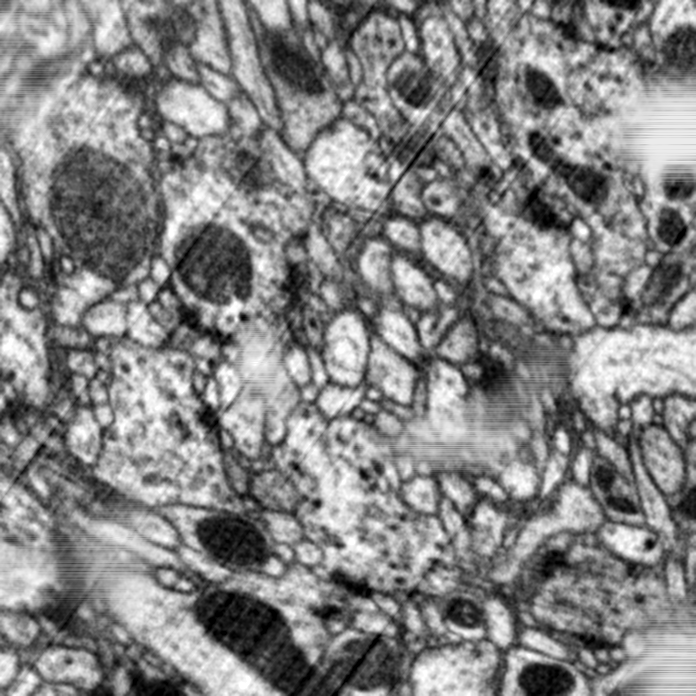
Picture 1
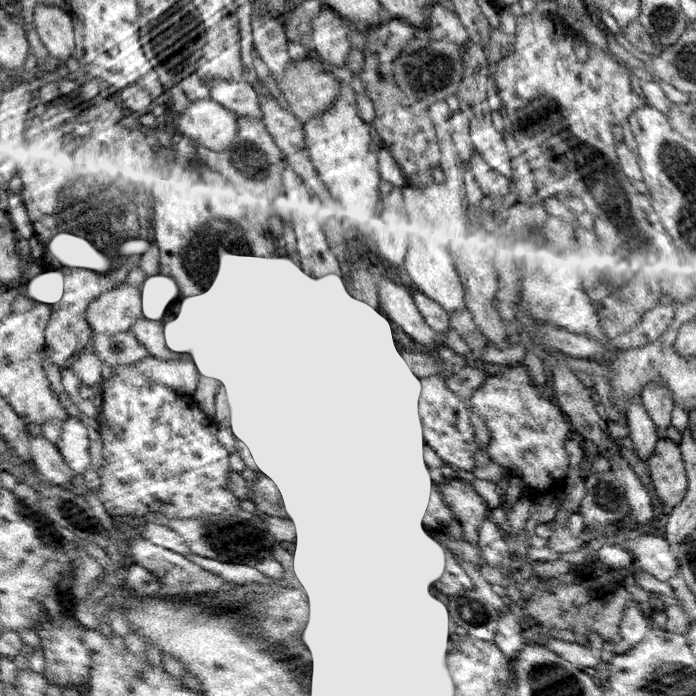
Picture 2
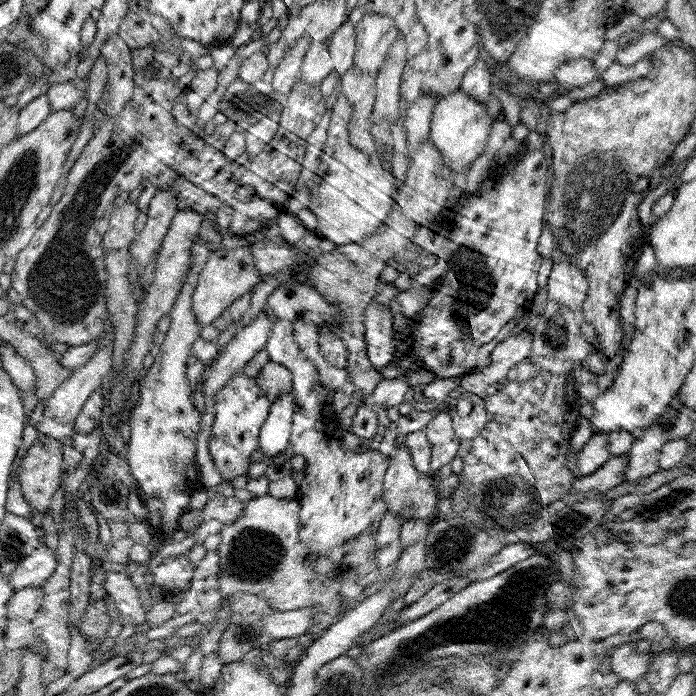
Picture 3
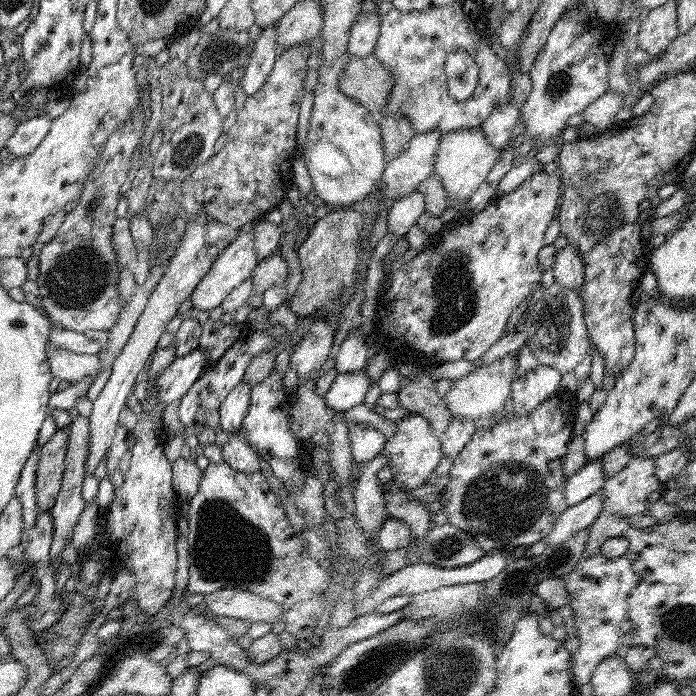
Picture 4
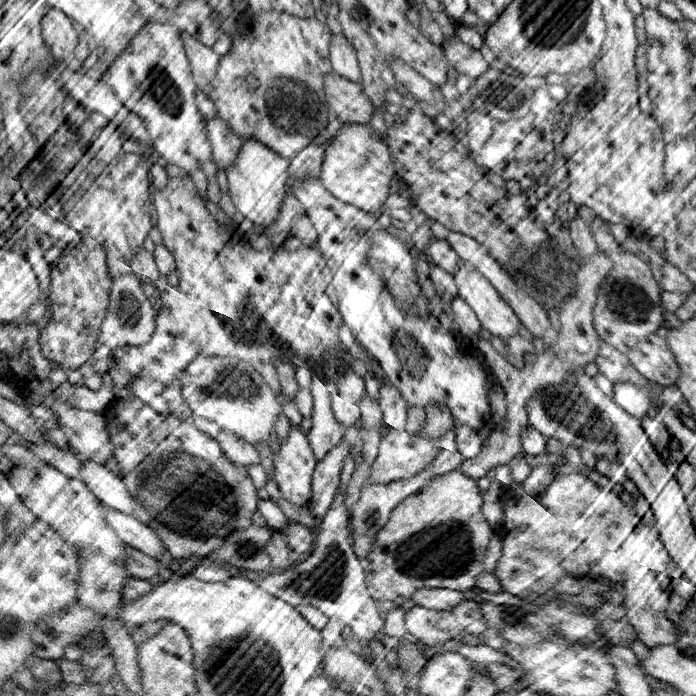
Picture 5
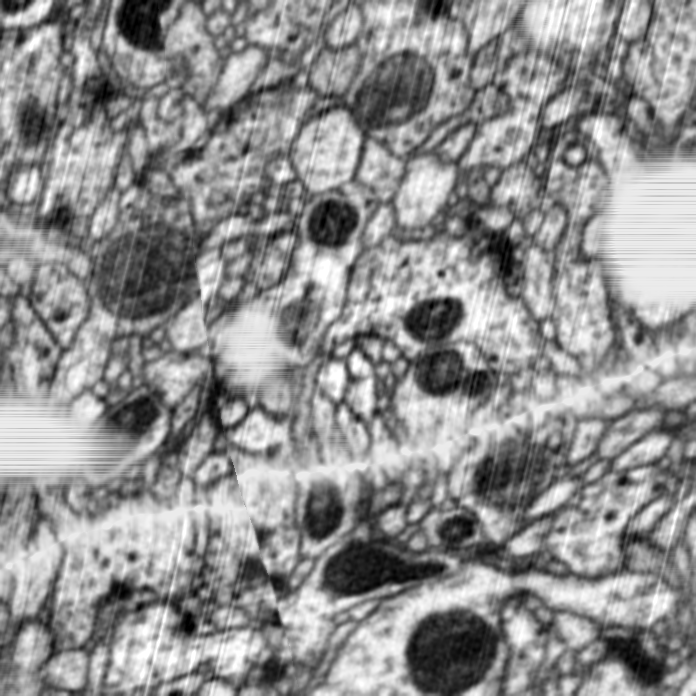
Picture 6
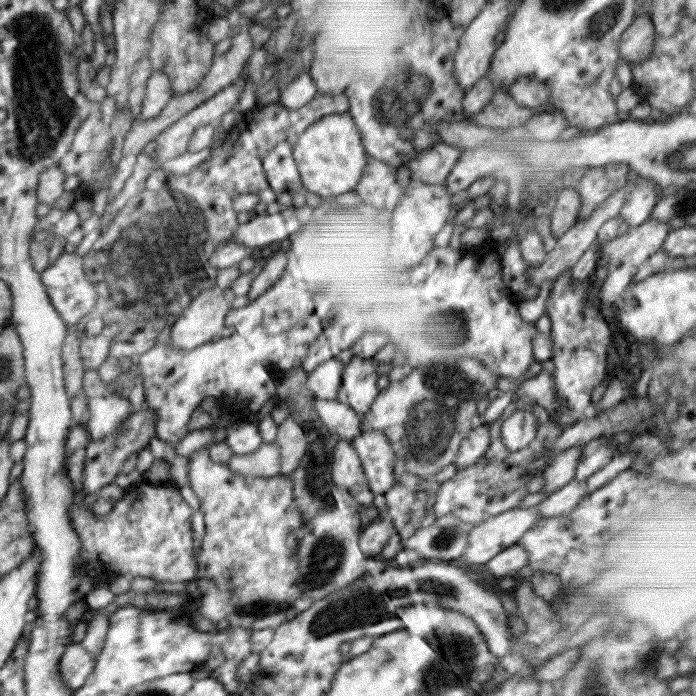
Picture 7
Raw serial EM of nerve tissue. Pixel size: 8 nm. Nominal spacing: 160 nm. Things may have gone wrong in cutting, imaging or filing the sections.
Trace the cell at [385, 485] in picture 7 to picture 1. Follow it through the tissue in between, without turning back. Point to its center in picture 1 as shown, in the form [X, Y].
[243, 421]

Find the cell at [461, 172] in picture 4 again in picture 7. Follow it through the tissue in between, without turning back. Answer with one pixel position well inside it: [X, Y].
[423, 210]

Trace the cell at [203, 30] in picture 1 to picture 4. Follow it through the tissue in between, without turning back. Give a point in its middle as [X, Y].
[413, 48]

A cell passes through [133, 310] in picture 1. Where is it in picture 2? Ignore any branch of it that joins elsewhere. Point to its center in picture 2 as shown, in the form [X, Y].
[151, 334]

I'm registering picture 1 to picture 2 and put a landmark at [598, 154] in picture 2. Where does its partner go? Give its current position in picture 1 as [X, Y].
[598, 160]

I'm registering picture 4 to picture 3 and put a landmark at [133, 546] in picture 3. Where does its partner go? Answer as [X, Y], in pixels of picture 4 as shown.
[117, 539]

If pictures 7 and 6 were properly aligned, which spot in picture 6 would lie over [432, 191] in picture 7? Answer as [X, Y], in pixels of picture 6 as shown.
[427, 186]

